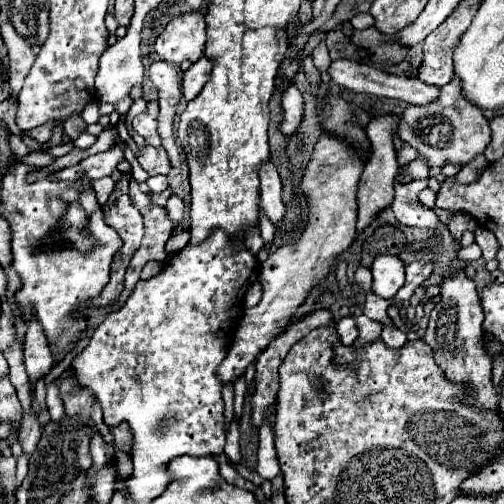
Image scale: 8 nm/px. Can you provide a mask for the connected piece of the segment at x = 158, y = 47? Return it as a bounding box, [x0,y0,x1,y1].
[155,12,205,66]

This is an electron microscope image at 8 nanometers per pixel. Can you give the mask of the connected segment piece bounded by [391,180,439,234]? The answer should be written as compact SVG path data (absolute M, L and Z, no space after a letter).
M413 180L409 184L397 184L395 186L395 200L393 200L393 212L397 220L403 226L421 226L435 234L439 234L439 218L433 210L425 208L417 194L427 188L427 180Z

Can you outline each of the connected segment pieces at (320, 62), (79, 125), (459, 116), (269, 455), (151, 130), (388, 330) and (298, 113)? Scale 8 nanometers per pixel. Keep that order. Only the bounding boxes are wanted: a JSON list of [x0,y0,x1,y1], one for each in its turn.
[[312,40,332,83],[63,114,87,140],[397,76,491,166],[257,424,279,480],[133,100,161,148],[381,326,407,348],[281,86,305,136]]

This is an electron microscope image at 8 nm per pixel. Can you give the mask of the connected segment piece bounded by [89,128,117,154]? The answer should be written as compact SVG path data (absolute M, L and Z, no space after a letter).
M113 128L113 130L105 130L103 134L99 134L97 144L95 144L95 146L91 146L91 148L89 148L89 152L91 152L91 154L105 152L105 150L115 142L115 134L117 134L117 130L115 130L115 128Z

